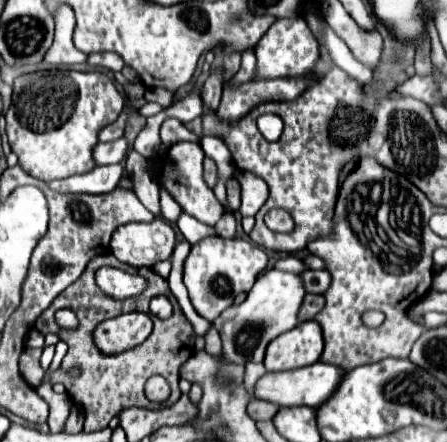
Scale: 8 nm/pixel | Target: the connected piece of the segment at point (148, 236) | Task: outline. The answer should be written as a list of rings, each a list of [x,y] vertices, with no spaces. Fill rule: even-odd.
[[[155,218],[147,224],[125,224],[113,232],[111,252],[117,260],[129,266],[153,266],[159,260],[167,260],[175,248],[175,230],[167,220]]]

